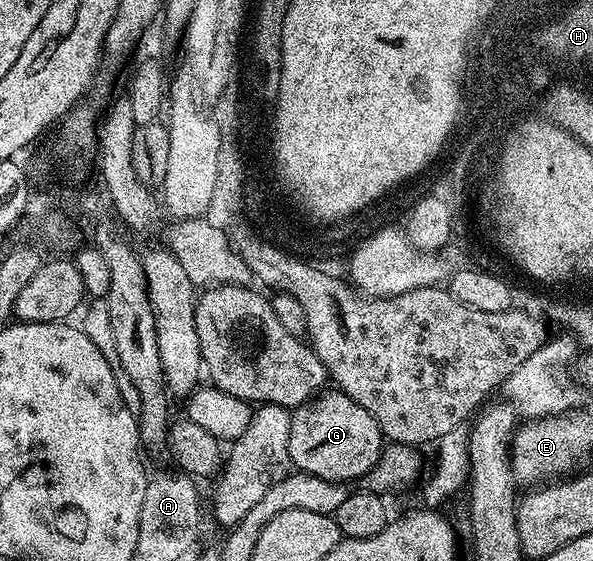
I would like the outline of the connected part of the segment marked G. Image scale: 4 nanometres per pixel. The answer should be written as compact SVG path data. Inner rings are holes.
M323 391L291 412L288 455L291 466L303 473L339 483L361 482L376 467L384 438L376 419L344 392Z

